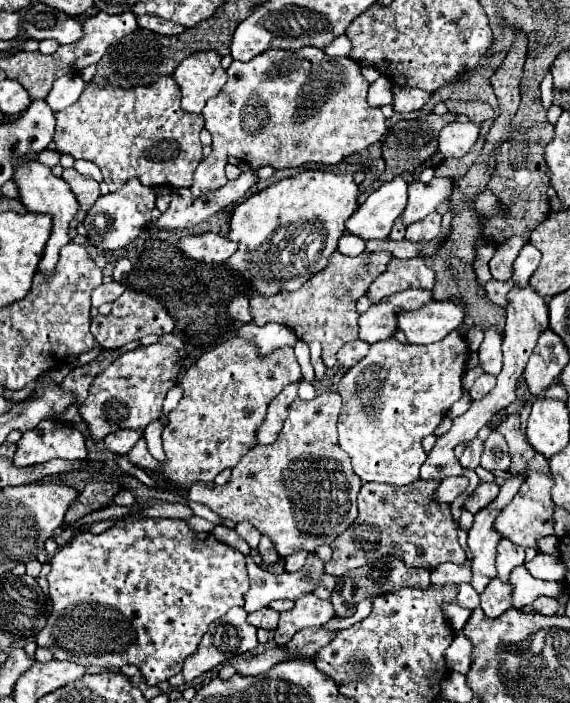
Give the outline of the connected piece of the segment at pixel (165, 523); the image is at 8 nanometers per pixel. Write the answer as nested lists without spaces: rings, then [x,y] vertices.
[[[120,518],[120,520],[116,520],[116,524],[112,528],[108,528],[100,536],[94,536],[90,532],[80,532],[52,556],[50,566],[52,566],[52,572],[48,574],[48,584],[50,584],[50,598],[52,598],[54,606],[52,606],[52,614],[48,616],[48,624],[36,636],[38,646],[48,648],[56,660],[68,660],[68,662],[82,664],[82,666],[120,668],[124,664],[134,664],[142,670],[142,674],[146,676],[146,682],[150,686],[160,684],[160,682],[168,680],[170,676],[182,672],[184,660],[196,652],[208,626],[216,618],[224,616],[232,606],[244,606],[244,594],[248,590],[246,560],[238,550],[222,544],[208,532],[196,532],[196,530],[188,528],[188,524],[184,520],[170,520],[170,518]]]

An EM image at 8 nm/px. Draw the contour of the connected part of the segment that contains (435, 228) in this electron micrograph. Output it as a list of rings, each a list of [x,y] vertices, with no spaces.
[[[436,212],[428,214],[424,220],[418,220],[406,228],[405,238],[412,242],[432,240],[440,234],[440,222],[442,222],[440,214],[436,214]]]

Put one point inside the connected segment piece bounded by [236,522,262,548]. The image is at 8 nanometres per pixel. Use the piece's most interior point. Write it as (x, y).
(247, 531)

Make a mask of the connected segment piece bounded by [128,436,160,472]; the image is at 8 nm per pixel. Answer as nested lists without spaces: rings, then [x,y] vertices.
[[[142,436],[140,442],[134,444],[134,448],[128,452],[128,458],[130,458],[132,464],[136,464],[136,466],[140,466],[140,468],[144,468],[144,470],[148,470],[148,472],[160,471],[158,460],[154,460],[154,458],[150,456],[148,448],[146,448],[146,440],[144,440],[144,436]]]

